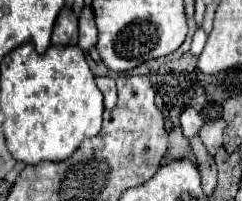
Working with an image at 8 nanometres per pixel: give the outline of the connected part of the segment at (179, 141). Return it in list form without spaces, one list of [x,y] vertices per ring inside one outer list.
[[[173,128],[169,132],[169,148],[167,148],[167,160],[177,160],[177,158],[191,158],[193,160],[193,152],[189,146],[189,140],[181,134],[181,128]]]

